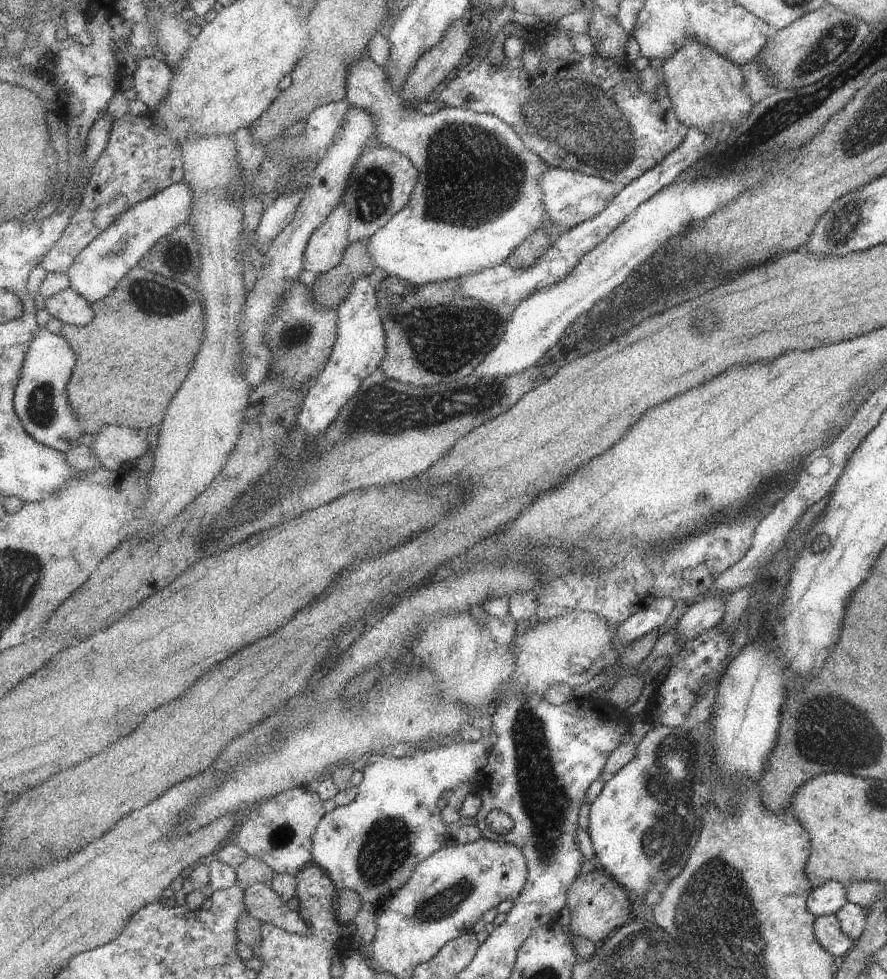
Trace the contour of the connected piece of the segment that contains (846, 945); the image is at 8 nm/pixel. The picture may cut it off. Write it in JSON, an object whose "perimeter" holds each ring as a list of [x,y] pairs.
{"perimeter":[[[835,915],[816,917],[814,937],[832,957],[844,956],[854,947],[854,942],[841,932]]]}

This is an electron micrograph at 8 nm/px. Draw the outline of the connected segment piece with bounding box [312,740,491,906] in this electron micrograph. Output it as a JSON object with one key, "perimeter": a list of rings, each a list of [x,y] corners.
{"perimeter":[[[447,740],[437,749],[418,750],[413,756],[372,754],[363,766],[363,780],[358,786],[356,799],[347,806],[336,807],[328,812],[318,824],[317,832],[312,838],[313,863],[329,875],[339,892],[357,891],[364,904],[380,906],[411,880],[423,861],[454,840],[456,830],[447,821],[444,822],[443,811],[437,806],[437,802],[445,790],[456,789],[465,780],[471,780],[475,772],[479,775],[486,767],[491,749],[485,748],[483,741],[472,743]]]}

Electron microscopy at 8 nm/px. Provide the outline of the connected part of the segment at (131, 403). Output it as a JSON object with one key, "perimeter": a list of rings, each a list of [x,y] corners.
{"perimeter":[[[183,284],[183,298],[187,300],[187,306],[185,306],[185,310],[183,310],[181,314],[177,314],[177,316],[161,316],[161,314],[143,310],[143,308],[137,304],[137,300],[133,298],[133,294],[131,294],[129,290],[117,288],[117,290],[107,298],[91,304],[95,316],[87,326],[80,327],[77,325],[68,325],[67,323],[62,325],[60,335],[66,338],[70,342],[70,345],[74,347],[78,358],[68,386],[68,393],[70,394],[70,401],[74,409],[78,412],[78,417],[82,420],[83,426],[86,428],[87,434],[98,435],[100,430],[105,429],[106,426],[133,427],[143,430],[158,429],[159,426],[161,426],[170,408],[170,402],[174,400],[175,395],[180,391],[179,388],[182,388],[182,384],[187,380],[193,368],[194,362],[201,350],[201,345],[203,344],[204,334],[206,333],[206,312],[203,310],[201,302],[199,302],[197,292],[193,292],[191,288],[187,288],[187,286]]]}

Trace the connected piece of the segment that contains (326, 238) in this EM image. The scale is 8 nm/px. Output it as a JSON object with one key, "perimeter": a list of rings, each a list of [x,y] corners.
{"perimeter":[[[342,202],[311,236],[304,270],[310,270],[318,276],[339,266],[351,244],[349,227],[350,214]]]}

